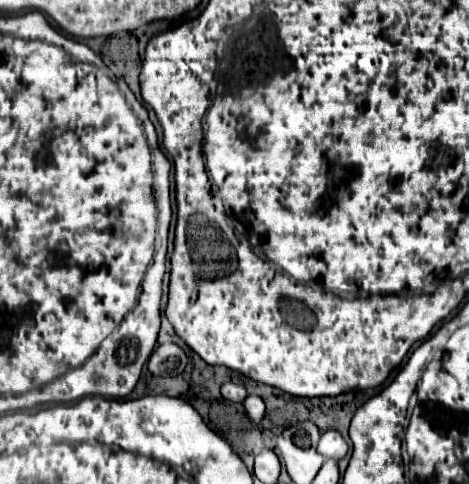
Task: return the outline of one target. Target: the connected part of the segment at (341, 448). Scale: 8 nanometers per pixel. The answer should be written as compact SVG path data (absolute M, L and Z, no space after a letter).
M328 429L322 437L320 437L320 443L318 443L318 451L328 459L342 459L346 453L348 453L348 445L346 441L342 439L342 435L336 431L336 429Z

